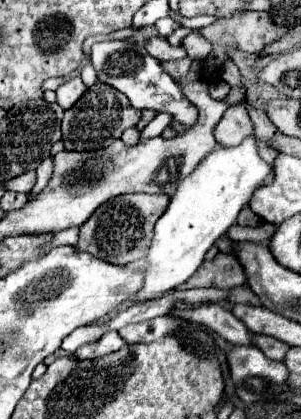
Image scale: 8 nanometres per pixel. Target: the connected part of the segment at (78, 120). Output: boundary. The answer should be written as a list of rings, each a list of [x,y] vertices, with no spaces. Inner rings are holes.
[[[97,82],[85,90],[85,94],[77,100],[75,106],[65,110],[65,118],[61,124],[65,150],[97,150],[109,146],[113,140],[121,136],[123,130],[135,126],[141,118],[141,110],[129,106],[129,100],[121,100],[121,92]]]

